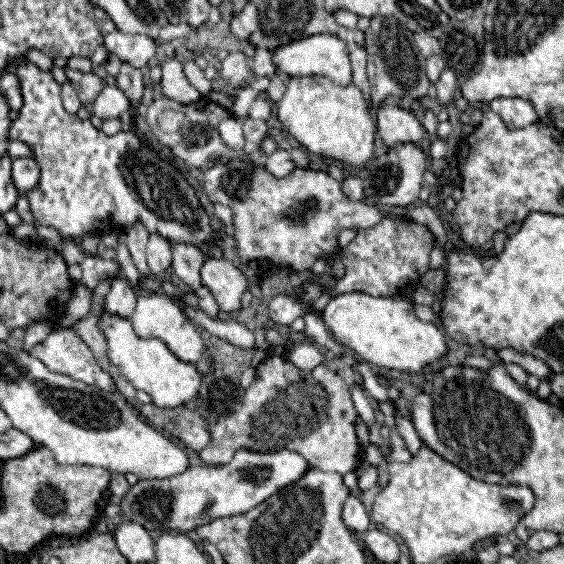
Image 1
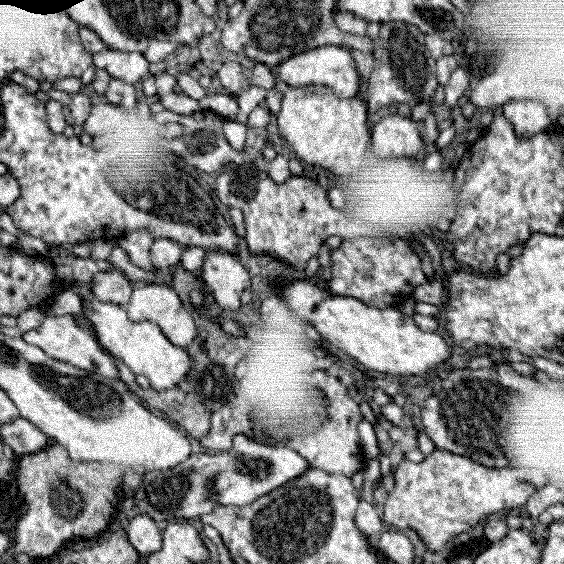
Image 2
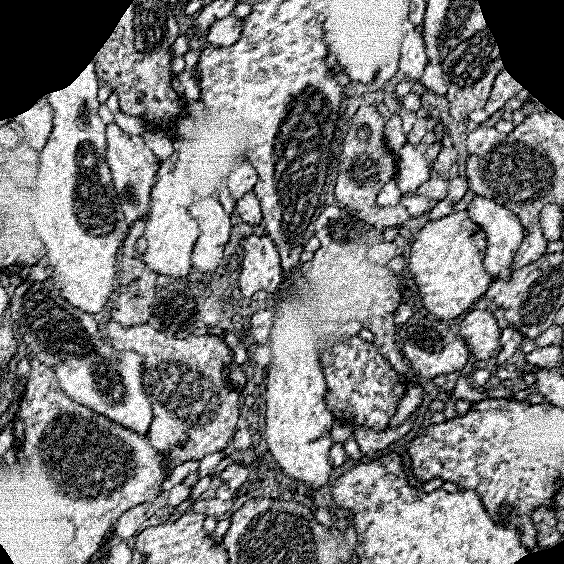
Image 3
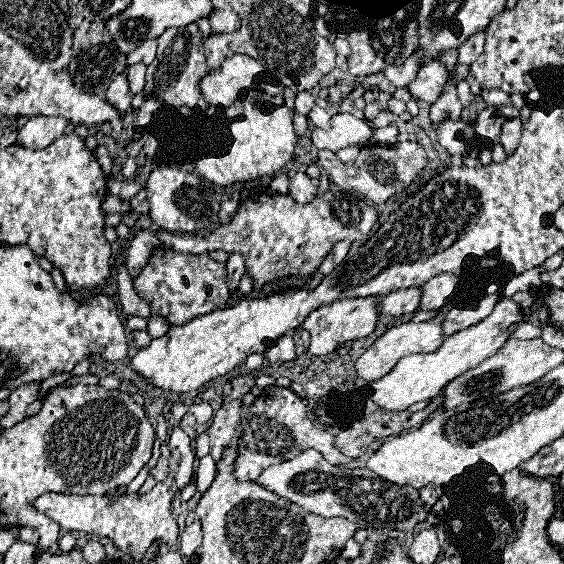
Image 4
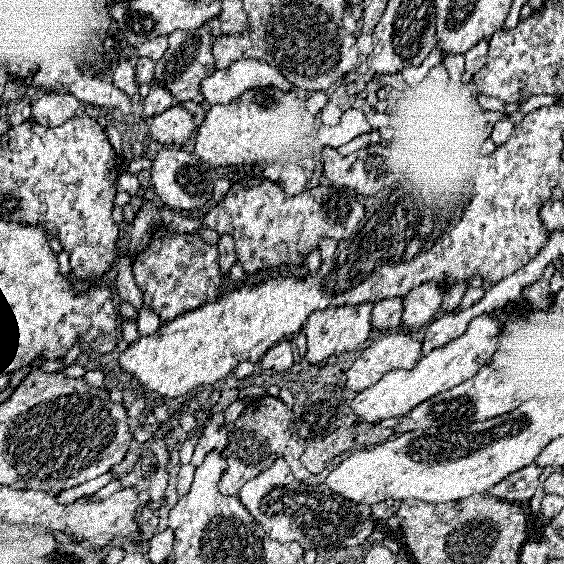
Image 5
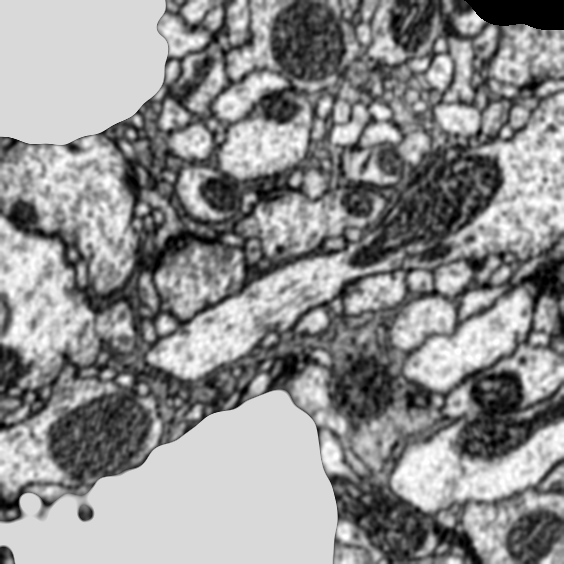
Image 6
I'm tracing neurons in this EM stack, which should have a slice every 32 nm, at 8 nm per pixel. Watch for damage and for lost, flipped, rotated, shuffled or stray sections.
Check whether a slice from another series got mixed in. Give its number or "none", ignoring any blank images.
none

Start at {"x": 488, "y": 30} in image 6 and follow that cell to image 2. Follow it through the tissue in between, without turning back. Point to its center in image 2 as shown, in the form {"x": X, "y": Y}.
{"x": 91, "y": 40}

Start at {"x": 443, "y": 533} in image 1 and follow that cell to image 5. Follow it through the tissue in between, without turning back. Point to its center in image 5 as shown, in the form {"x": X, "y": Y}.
{"x": 94, "y": 522}

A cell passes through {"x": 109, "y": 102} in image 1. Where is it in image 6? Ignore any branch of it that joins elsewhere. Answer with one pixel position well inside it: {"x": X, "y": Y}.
{"x": 459, "y": 119}

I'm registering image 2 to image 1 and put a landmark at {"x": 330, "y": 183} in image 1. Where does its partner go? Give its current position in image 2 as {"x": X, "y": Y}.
{"x": 317, "y": 192}

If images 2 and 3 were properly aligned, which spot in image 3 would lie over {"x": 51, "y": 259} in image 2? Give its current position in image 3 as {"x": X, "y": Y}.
{"x": 189, "y": 113}

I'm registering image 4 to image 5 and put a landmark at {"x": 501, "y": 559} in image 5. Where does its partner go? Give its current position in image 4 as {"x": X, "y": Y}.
{"x": 531, "y": 536}

